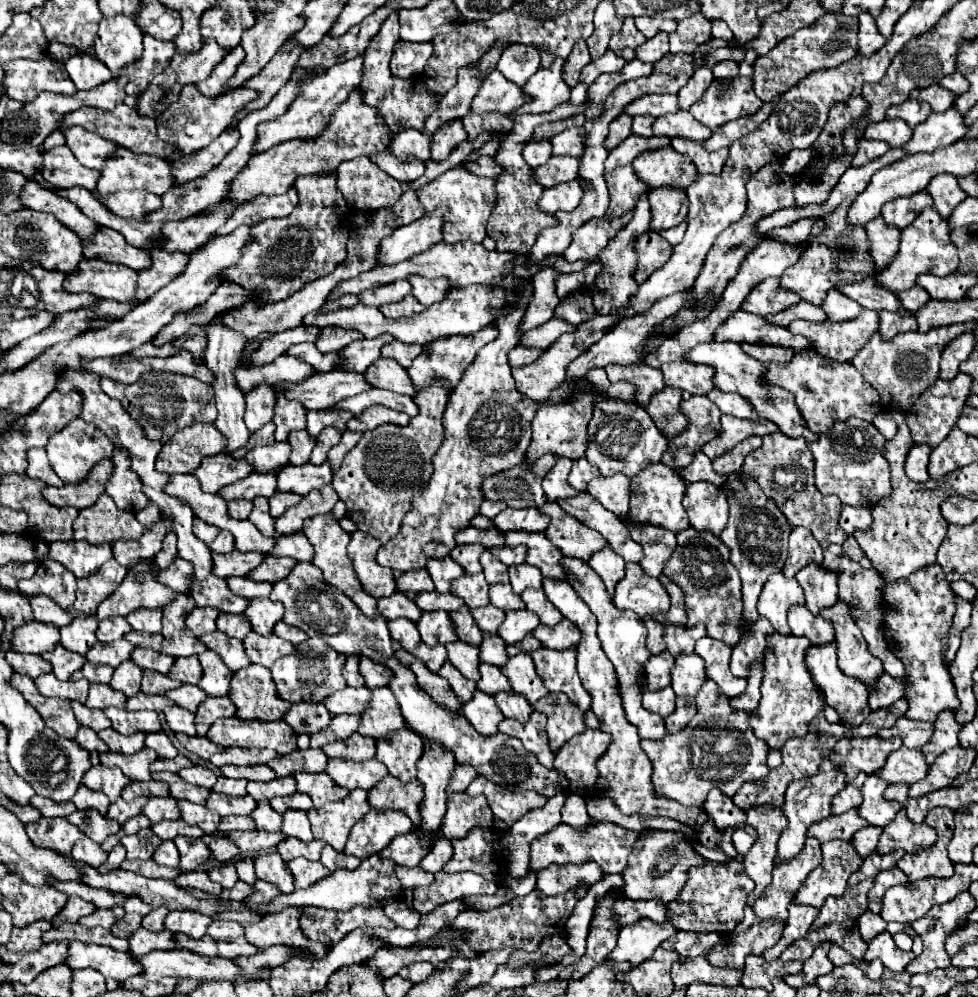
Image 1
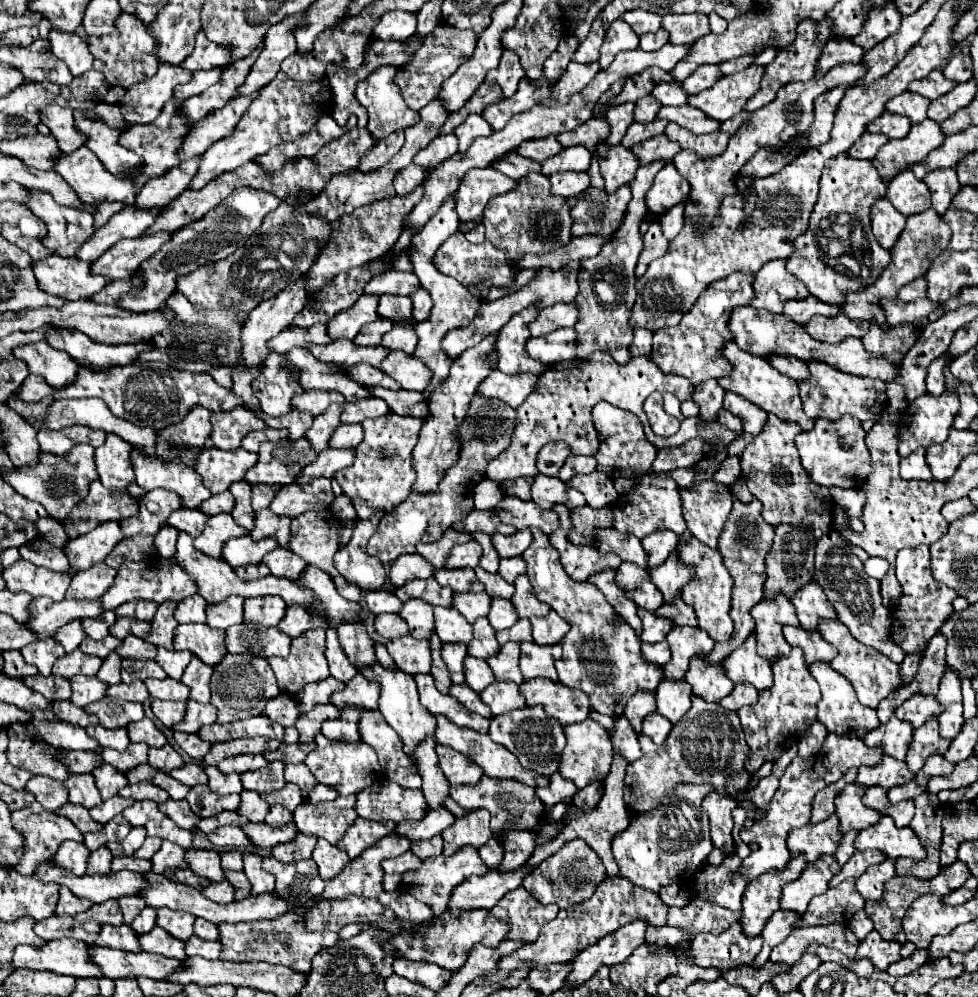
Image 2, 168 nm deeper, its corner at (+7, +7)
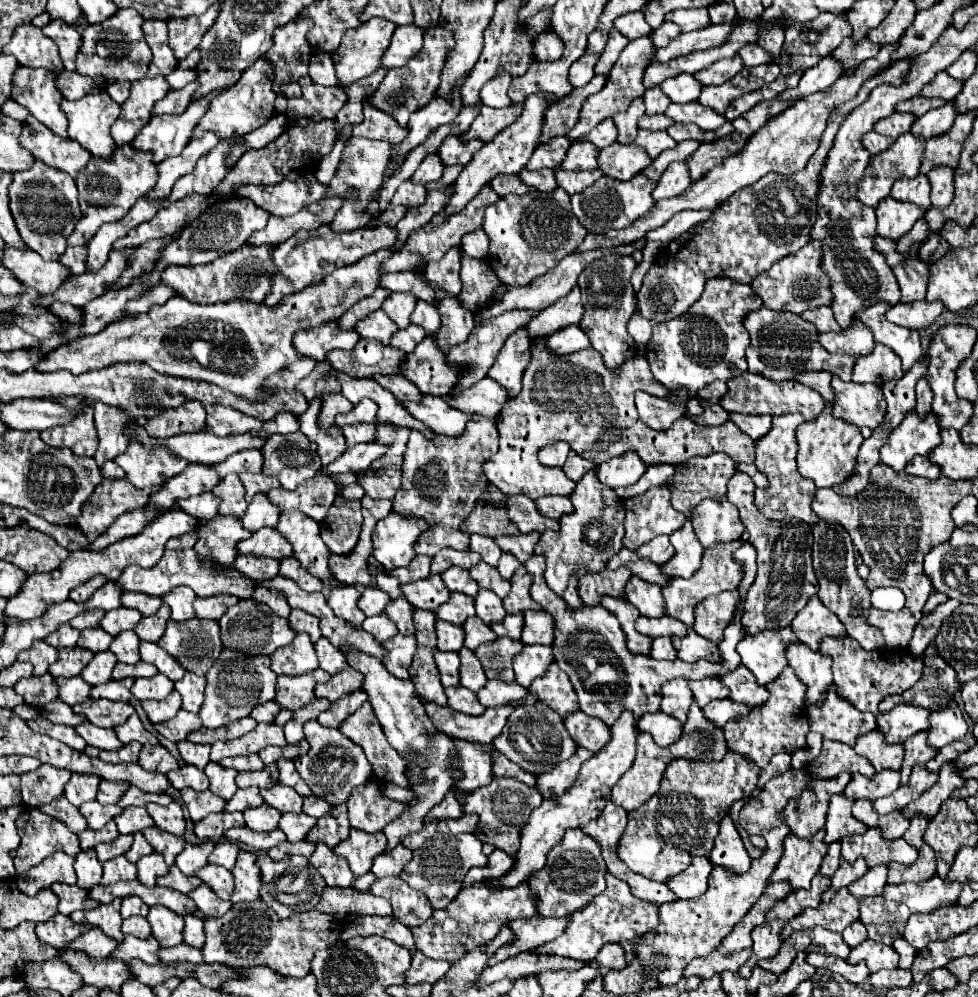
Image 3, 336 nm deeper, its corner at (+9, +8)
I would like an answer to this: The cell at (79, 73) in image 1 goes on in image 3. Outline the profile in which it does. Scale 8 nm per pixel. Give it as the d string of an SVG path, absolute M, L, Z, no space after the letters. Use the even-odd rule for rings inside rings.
M51 20L43 34L51 38L59 46L59 56L63 60L65 70L75 70L75 56L81 48L81 34L75 30L75 26L63 22L63 20Z

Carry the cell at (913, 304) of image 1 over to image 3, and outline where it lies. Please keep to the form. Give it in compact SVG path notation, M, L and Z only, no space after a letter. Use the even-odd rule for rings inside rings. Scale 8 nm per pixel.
M919 258L905 260L893 268L893 274L901 288L901 302L917 302L925 300L927 278L929 278L929 264L921 262Z

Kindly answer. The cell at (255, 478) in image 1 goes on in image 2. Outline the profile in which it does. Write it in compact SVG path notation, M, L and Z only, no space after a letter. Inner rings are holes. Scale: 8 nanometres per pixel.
M277 441L277 443L263 443L259 449L259 461L245 473L245 481L249 485L257 483L279 483L289 485L295 483L293 477L305 465L313 463L317 451L309 449L309 443L301 441Z

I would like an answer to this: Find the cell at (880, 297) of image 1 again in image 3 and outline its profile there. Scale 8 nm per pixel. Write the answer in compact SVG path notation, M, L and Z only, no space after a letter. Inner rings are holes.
M911 302L911 304L895 304L893 308L889 308L889 312L885 314L889 322L905 326L905 328L913 328L913 330L921 330L927 328L929 324L935 322L935 318L943 312L943 304L939 302Z

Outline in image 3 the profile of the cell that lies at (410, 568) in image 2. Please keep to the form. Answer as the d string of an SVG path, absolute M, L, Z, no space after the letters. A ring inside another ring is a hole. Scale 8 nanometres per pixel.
M415 556L413 562L407 566L407 568L395 568L393 574L399 582L415 582L415 580L421 580L421 578L427 578L431 572L429 572L429 566L431 566L431 558L429 556Z

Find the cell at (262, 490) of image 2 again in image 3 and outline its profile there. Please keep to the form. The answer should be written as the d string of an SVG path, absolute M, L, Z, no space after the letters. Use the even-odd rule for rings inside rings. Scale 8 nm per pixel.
M241 474L239 478L243 480L243 486L247 490L247 502L251 502L257 492L269 492L271 488L279 488L279 480L265 474Z

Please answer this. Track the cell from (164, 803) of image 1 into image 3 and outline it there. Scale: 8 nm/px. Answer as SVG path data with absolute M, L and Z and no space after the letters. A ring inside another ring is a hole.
M131 806L115 818L115 824L119 828L119 834L135 834L153 826L153 820L147 816L147 810L143 806Z

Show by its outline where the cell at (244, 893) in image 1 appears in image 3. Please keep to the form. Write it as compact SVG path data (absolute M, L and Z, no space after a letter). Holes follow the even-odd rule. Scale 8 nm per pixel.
M201 884L199 888L195 888L189 898L197 904L199 912L205 916L205 918L211 918L211 916L223 916L229 908L231 908L231 902L225 902L225 900L219 900L219 896L215 896L215 892L211 892L211 888L205 888L205 884Z

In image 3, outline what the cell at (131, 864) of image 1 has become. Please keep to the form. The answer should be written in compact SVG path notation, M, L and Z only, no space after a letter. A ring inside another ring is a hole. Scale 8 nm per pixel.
M117 856L115 860L107 860L103 864L103 878L101 878L103 886L115 884L119 880L135 880L135 878L137 878L137 868L125 856Z

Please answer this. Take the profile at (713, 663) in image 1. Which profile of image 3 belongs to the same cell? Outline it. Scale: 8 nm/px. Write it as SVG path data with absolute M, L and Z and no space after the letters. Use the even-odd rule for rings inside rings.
M707 678L701 682L689 682L693 700L699 708L707 706L711 700L717 698L727 698L727 688L723 688L723 684L717 678Z

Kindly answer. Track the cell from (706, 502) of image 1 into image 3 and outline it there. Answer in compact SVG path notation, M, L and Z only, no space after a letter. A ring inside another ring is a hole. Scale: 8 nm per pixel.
M727 496L719 500L703 500L703 504L695 508L691 522L695 524L703 548L721 542L735 542L745 532L745 526L739 520L739 510L727 500Z

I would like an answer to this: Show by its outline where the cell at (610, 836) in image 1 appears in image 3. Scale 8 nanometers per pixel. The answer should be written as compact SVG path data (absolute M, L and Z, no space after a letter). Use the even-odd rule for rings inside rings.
M495 850L489 856L487 866L483 868L471 868L467 874L467 884L475 882L475 880L489 880L489 878L501 878L507 870L511 870L515 864L515 860L511 860L511 856L503 854L503 850Z

